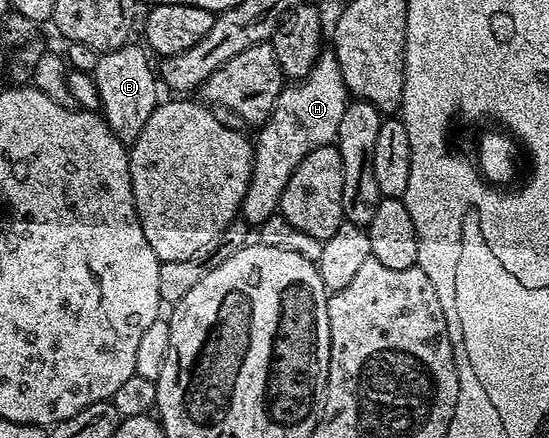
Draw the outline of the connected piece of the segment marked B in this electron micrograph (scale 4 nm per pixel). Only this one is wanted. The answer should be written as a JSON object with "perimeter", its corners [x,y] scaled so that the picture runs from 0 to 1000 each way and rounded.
{"perimeter":[[[233,94],[226,107],[182,123],[169,164],[180,215],[180,253],[199,295],[226,331],[244,326],[257,295],[264,295],[264,276],[279,267],[284,244],[293,233],[286,162],[284,155],[282,162],[275,155],[277,128],[266,105],[248,98]]]}

